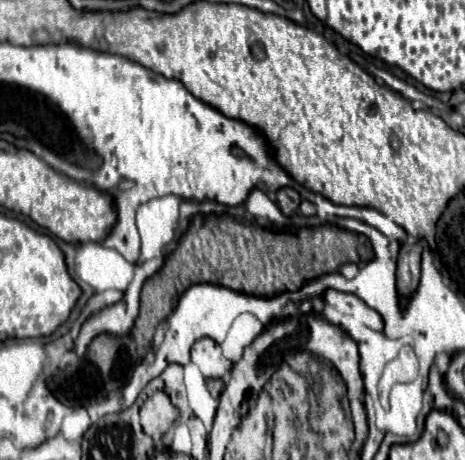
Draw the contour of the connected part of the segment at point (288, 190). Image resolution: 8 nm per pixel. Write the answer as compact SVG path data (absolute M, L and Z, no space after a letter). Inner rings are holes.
M282 187L276 191L276 201L278 201L284 215L292 215L294 209L300 205L300 195L292 187Z

